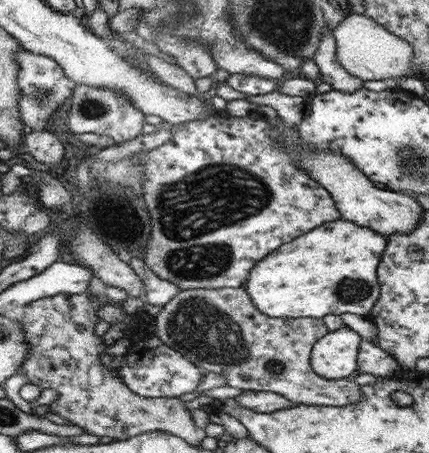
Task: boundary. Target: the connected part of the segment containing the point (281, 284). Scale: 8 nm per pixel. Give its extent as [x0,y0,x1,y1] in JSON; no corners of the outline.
[244,218,387,319]

